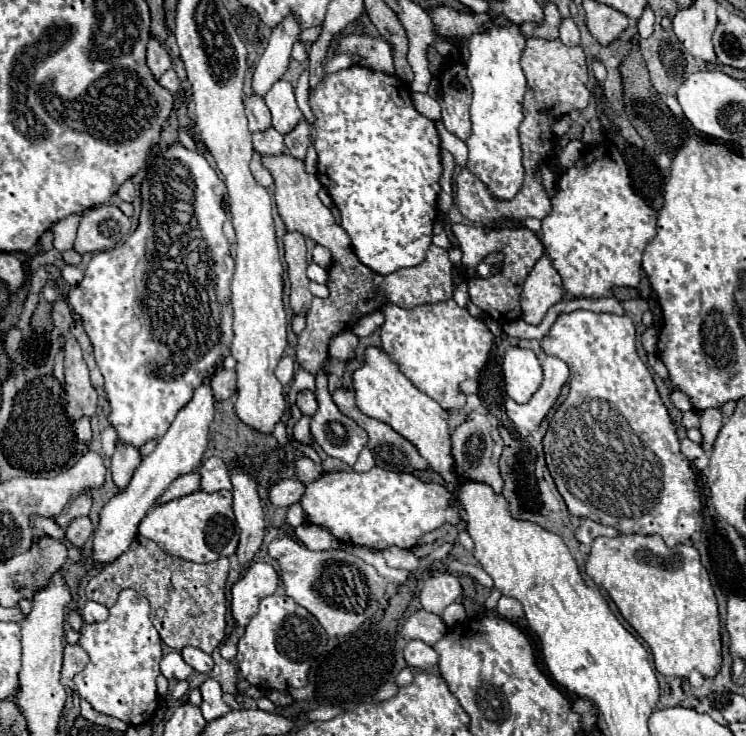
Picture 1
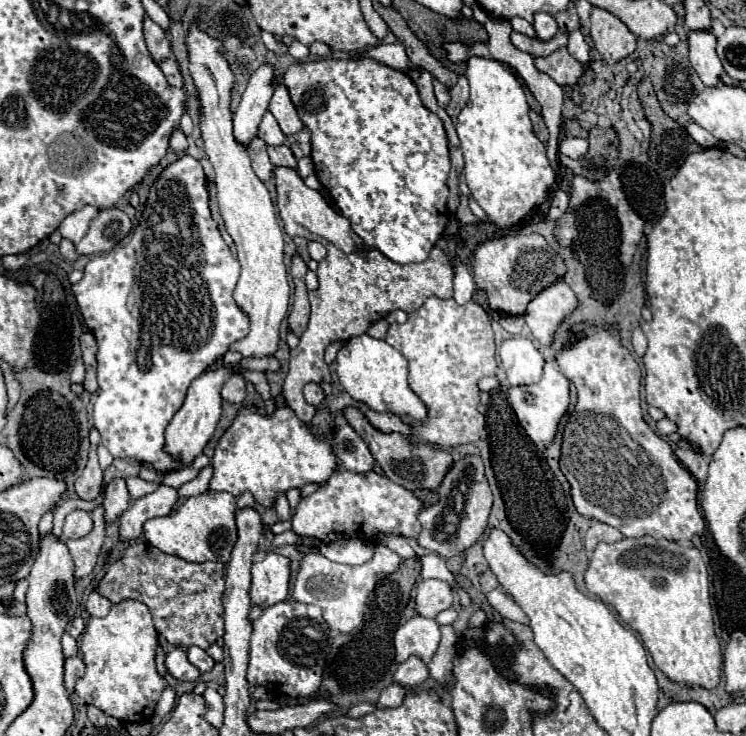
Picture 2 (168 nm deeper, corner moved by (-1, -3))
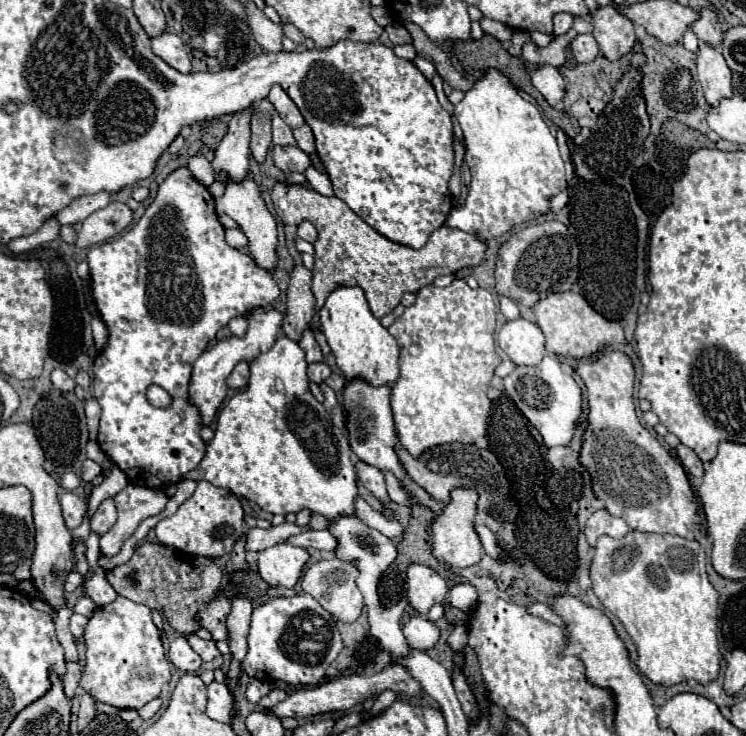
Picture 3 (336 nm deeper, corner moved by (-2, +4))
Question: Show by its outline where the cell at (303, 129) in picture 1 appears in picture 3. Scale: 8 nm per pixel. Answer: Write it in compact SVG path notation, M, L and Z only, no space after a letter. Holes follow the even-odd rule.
M308 124L296 128L296 130L294 130L294 138L296 138L298 148L302 148L306 154L316 152L316 146L314 146L314 134L312 134L312 130L310 130Z

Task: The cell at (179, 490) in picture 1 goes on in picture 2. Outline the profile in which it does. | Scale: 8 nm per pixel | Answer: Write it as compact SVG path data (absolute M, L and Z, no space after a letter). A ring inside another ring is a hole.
M159 485L153 493L131 501L129 509L121 515L121 525L119 525L121 539L137 539L141 535L141 525L147 519L169 515L177 501L179 501L179 491L167 485Z

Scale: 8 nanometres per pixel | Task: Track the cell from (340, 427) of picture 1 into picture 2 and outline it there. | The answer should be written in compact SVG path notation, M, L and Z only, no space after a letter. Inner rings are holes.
M341 423L335 429L333 453L339 457L339 463L343 469L349 469L353 473L371 471L373 457L369 453L369 447L365 445L361 435L349 423Z

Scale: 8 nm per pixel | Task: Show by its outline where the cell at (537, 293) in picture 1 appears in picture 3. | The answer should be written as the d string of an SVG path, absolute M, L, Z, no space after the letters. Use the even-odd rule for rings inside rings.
M558 292L558 294L546 296L534 306L534 314L540 330L546 336L546 350L550 354L580 360L600 352L604 346L626 342L622 326L594 312L594 308L584 300L584 296L576 292Z

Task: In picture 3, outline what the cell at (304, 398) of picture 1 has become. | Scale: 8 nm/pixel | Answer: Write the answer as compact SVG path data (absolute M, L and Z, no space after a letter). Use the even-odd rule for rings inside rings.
M312 362L308 366L308 378L316 384L322 384L330 376L330 366L326 362Z

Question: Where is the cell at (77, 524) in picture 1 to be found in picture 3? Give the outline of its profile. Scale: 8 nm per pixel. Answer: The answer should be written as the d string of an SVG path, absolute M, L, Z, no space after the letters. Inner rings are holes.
M64 492L62 498L60 498L60 504L62 504L62 512L64 512L64 520L66 520L66 526L70 530L74 530L76 526L80 526L84 514L86 514L86 500L80 498L78 494L74 492Z

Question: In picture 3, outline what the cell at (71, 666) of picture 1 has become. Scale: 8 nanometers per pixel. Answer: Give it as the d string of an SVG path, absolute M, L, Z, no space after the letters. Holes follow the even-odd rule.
M68 662L68 670L62 678L62 684L64 684L64 694L68 696L68 700L74 696L76 688L78 688L78 682L80 682L80 666L78 662Z

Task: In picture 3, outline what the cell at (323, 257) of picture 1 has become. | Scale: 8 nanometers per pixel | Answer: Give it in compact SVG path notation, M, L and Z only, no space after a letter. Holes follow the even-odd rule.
M304 220L304 222L298 224L298 236L304 238L304 240L308 240L308 242L314 242L318 234L316 234L316 228L308 220Z

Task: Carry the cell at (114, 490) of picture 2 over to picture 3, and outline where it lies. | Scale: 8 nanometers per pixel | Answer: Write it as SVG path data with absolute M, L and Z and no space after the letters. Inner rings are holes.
M108 498L100 504L100 508L94 512L94 516L90 518L90 530L98 536L106 534L116 522L116 506L114 506L114 500Z

